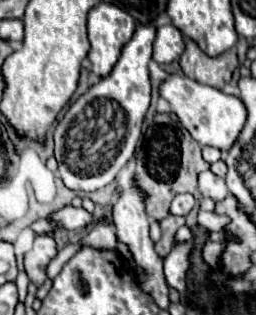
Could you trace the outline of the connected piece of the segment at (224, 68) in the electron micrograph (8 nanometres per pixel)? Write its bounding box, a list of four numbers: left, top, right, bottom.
[181,40,239,88]

